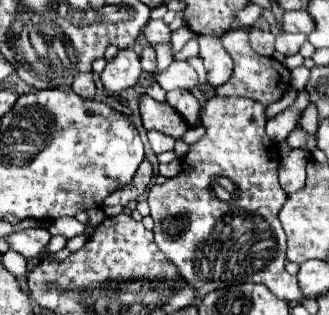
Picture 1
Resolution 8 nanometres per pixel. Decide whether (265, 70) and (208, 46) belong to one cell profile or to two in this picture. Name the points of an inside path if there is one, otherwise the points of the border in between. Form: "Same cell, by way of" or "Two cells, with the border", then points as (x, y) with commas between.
Two cells, with the border (220, 38), (223, 47), (227, 50), (227, 53), (229, 53), (231, 59), (233, 59), (234, 61), (234, 69), (231, 78), (224, 85), (221, 86)

